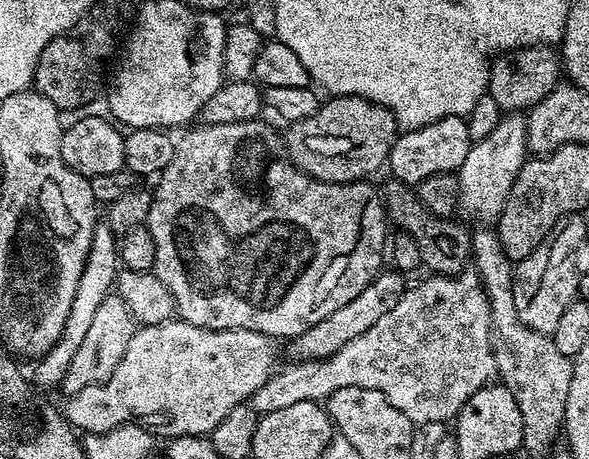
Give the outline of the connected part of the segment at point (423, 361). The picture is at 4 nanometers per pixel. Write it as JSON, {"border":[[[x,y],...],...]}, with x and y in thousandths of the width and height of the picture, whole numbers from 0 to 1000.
{"border":[[[789,584],[778,597],[733,597],[715,610],[708,623],[694,621],[686,643],[615,732],[601,732],[594,749],[574,758],[567,776],[533,784],[531,789],[501,789],[489,800],[470,804],[438,854],[431,854],[424,882],[436,906],[472,898],[472,889],[486,889],[508,876],[548,878],[574,845],[628,845],[635,854],[649,854],[683,906],[689,906],[701,924],[716,919],[766,922],[784,880],[805,863],[820,841],[830,839],[844,821],[839,767],[834,765],[832,662],[827,641],[806,586]]]}

